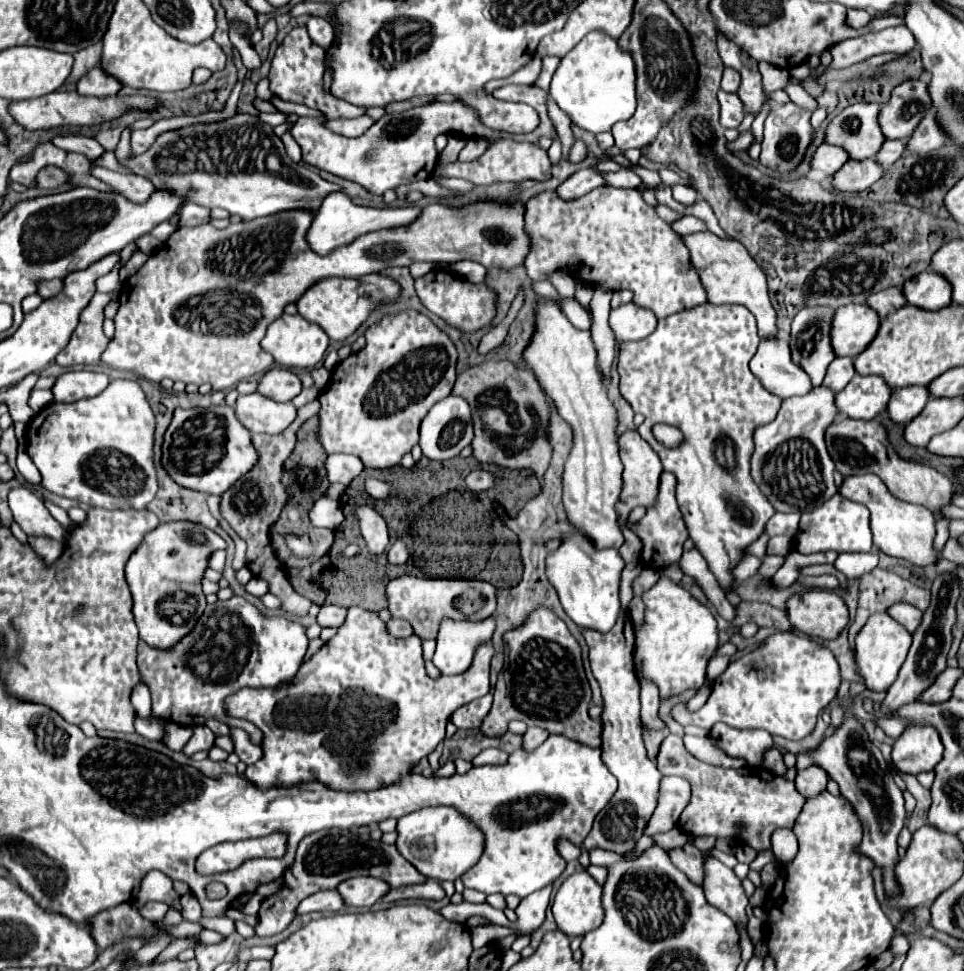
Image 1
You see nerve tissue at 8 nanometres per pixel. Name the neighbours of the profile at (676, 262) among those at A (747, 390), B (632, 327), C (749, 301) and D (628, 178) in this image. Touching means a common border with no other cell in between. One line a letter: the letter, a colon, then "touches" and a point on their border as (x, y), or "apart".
A: touches (682, 310)
B: touches (647, 307)
C: touches (694, 268)
D: touches (620, 188)

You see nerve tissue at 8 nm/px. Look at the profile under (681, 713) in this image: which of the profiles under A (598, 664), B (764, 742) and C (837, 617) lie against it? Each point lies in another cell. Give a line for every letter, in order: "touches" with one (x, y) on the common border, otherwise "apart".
A: apart
B: touches (739, 728)
C: touches (813, 638)

